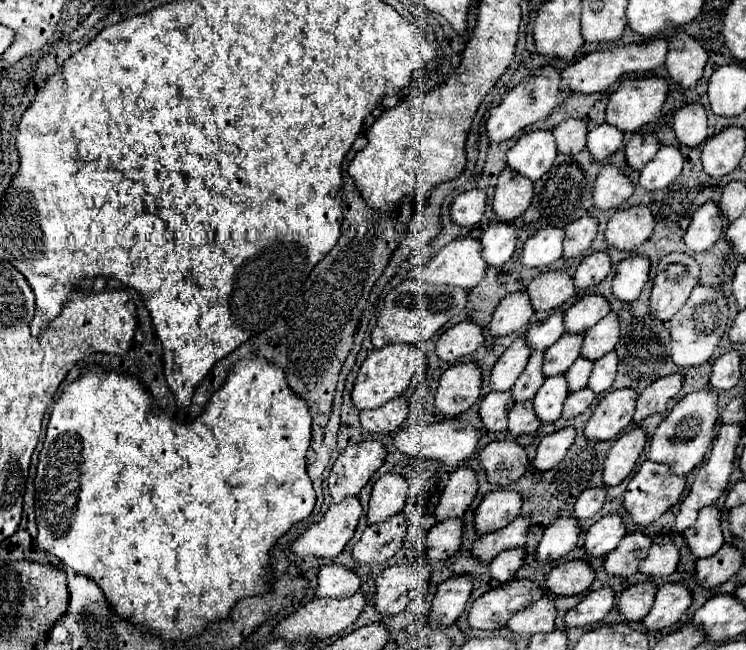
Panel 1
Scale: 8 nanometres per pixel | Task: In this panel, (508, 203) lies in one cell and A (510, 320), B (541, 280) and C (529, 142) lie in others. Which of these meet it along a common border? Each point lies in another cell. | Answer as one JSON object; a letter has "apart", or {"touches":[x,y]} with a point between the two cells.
{"A":"apart","B":"apart","C":{"touches":[519,174]}}

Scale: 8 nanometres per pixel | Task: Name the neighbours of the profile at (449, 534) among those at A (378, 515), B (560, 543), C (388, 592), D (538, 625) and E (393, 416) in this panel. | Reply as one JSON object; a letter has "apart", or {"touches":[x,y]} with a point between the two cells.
{"A":"apart","B":"apart","C":{"touches":[426,562]},"D":"apart","E":"apart"}

